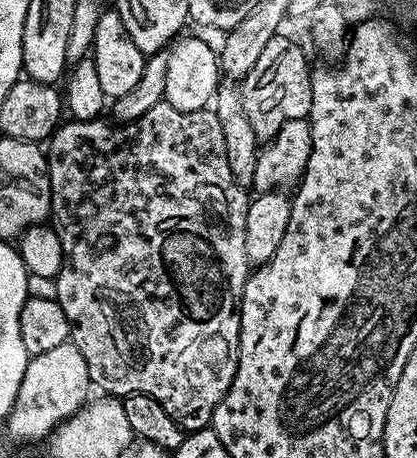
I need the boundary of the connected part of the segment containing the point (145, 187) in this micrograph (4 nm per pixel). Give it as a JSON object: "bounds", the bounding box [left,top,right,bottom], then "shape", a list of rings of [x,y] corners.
{"bounds":[46,101,250,432],"shape":[[[162,101],[154,104],[154,108],[150,108],[150,112],[146,112],[146,116],[142,116],[136,122],[127,123],[123,128],[120,128],[120,131],[113,138],[108,138],[108,126],[104,121],[103,117],[95,118],[89,122],[65,121],[57,126],[52,137],[47,139],[46,142],[49,190],[52,193],[50,222],[55,229],[58,240],[62,240],[62,252],[64,253],[64,263],[60,273],[55,277],[57,284],[55,300],[62,308],[62,312],[66,312],[66,320],[70,324],[70,340],[76,345],[78,352],[82,352],[82,360],[86,360],[86,368],[88,369],[88,381],[95,389],[97,386],[100,392],[103,392],[105,395],[115,396],[121,400],[127,398],[129,394],[154,396],[154,400],[158,400],[158,404],[162,404],[162,408],[166,408],[166,412],[170,412],[170,416],[185,432],[203,430],[211,423],[214,408],[218,408],[218,404],[226,396],[226,392],[238,372],[238,364],[240,363],[240,309],[242,308],[244,289],[248,283],[250,273],[250,259],[246,248],[246,228],[248,227],[248,204],[250,198],[249,195],[244,195],[245,187],[237,182],[234,172],[230,168],[230,156],[227,152],[224,124],[220,120],[220,115],[211,109],[205,108],[203,110],[195,110],[194,112],[182,112],[178,108],[171,106],[169,102]]]}

